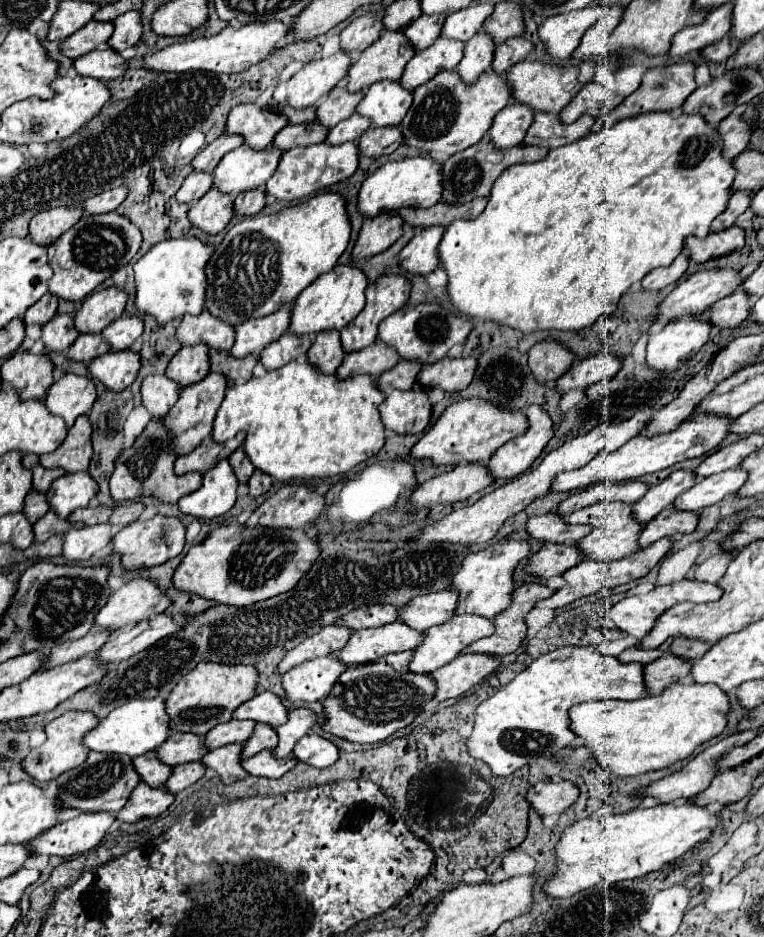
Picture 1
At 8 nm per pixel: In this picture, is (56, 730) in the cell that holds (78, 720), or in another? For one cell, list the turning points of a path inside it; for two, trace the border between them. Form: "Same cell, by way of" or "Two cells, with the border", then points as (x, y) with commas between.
Same cell, by way of (65, 729)

